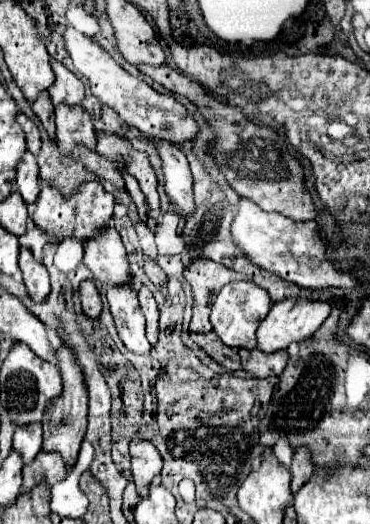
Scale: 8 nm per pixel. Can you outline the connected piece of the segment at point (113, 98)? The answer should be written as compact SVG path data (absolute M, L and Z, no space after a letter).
M68 27L64 37L66 37L66 51L72 57L76 71L80 71L88 79L88 83L92 87L92 93L104 105L112 107L122 117L122 121L140 129L142 135L164 139L164 141L170 141L174 145L182 145L186 141L196 139L198 123L194 121L192 115L188 115L186 107L180 101L176 101L172 95L158 93L146 81L142 81L142 79L130 75L128 71L124 71L94 39L86 37L84 33L76 31L74 27Z

